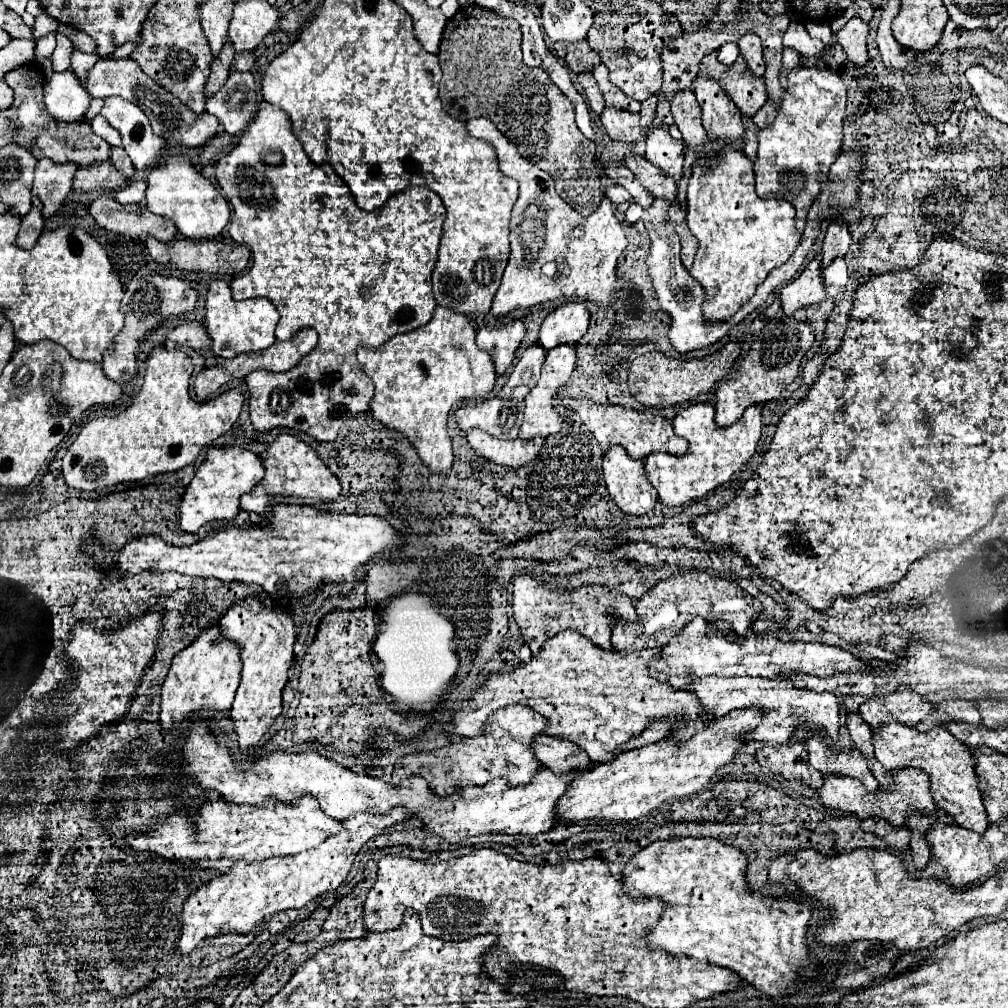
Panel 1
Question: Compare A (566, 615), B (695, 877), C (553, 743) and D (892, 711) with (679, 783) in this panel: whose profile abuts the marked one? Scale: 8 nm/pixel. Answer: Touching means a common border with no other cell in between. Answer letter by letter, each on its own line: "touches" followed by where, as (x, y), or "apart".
A: apart
B: apart
C: touches (584, 769)
D: apart

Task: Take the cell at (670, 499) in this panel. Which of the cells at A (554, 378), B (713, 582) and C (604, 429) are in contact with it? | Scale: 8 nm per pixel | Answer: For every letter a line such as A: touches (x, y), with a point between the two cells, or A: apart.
A: apart
B: apart
C: touches (671, 454)

